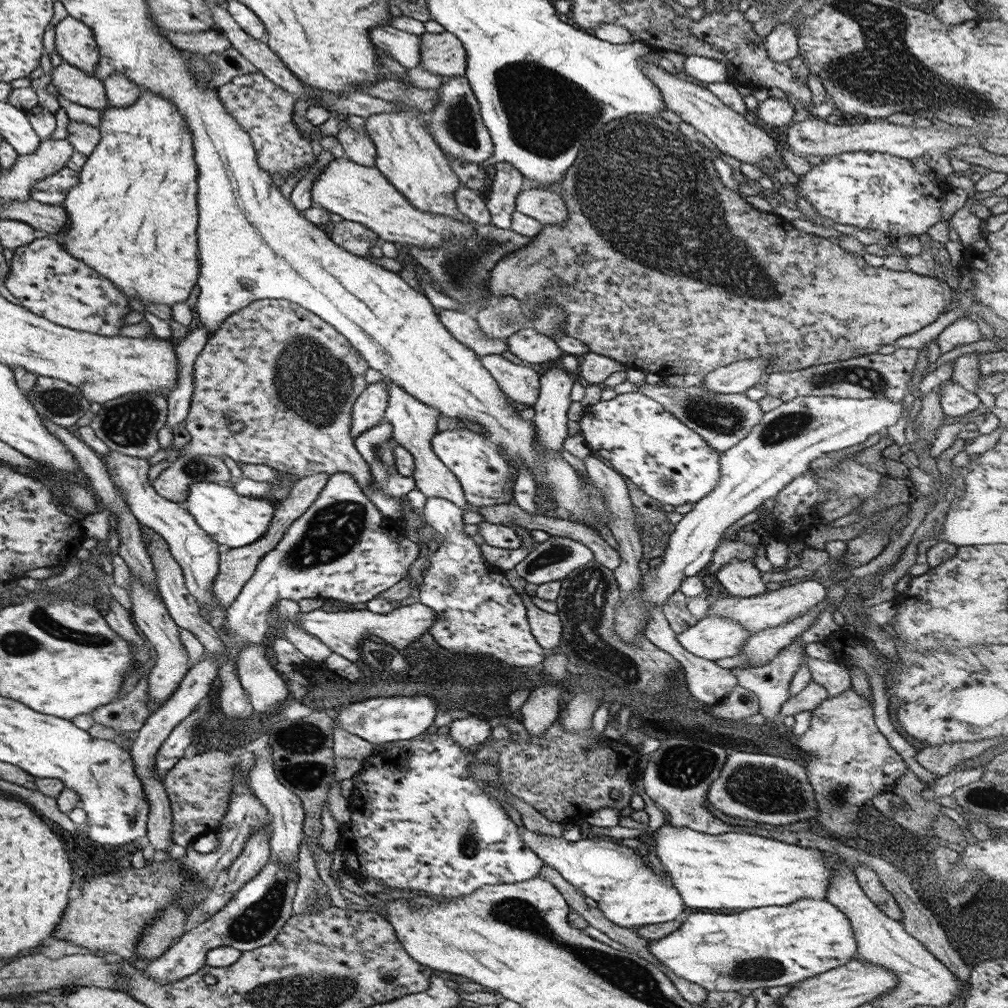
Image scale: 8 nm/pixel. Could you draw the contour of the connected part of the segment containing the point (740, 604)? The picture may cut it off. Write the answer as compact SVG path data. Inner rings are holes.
M807 580L790 585L784 589L768 591L761 596L747 598L727 597L711 604L708 607L708 611L706 611L706 616L716 616L718 614L718 616L730 618L730 620L738 622L744 630L755 633L786 623L788 619L794 619L794 616L810 611L810 608L827 599L828 594L825 589L824 584L820 581Z

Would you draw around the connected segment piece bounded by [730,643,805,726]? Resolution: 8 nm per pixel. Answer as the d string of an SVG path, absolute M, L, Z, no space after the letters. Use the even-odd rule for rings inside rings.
M793 643L792 645L786 646L784 650L780 650L768 664L762 665L761 667L730 669L738 677L738 685L756 693L758 702L760 702L760 713L766 717L765 724L772 724L772 726L780 724L776 721L776 718L780 714L782 704L789 699L788 694L790 694L790 689L788 688L790 688L790 682L792 682L794 674L800 668L804 652L804 647Z

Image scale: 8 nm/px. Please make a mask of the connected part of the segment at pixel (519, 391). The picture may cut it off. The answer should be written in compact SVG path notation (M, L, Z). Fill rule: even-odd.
M498 354L481 358L482 366L490 372L500 388L519 407L533 407L540 394L539 370L527 364L515 364Z

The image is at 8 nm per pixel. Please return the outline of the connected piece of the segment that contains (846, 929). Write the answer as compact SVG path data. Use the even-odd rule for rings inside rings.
M802 898L786 906L749 908L739 913L685 912L682 917L682 927L660 941L649 940L649 950L670 972L704 987L707 992L753 992L813 978L847 964L853 959L856 945L850 919L827 899Z

